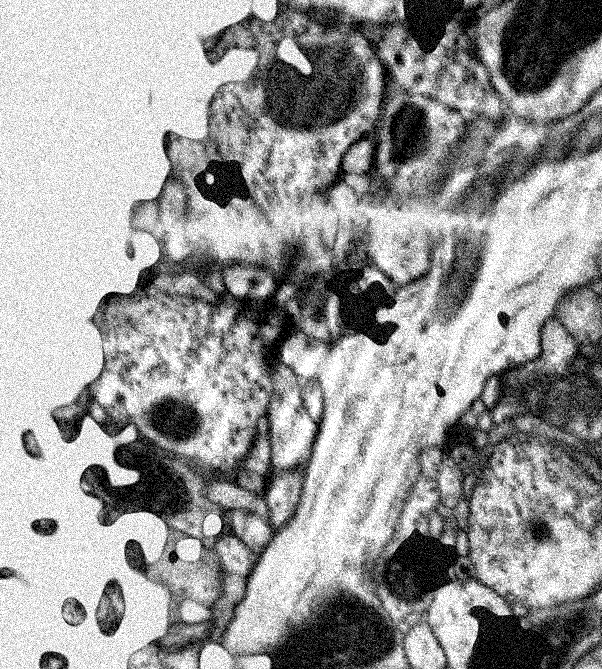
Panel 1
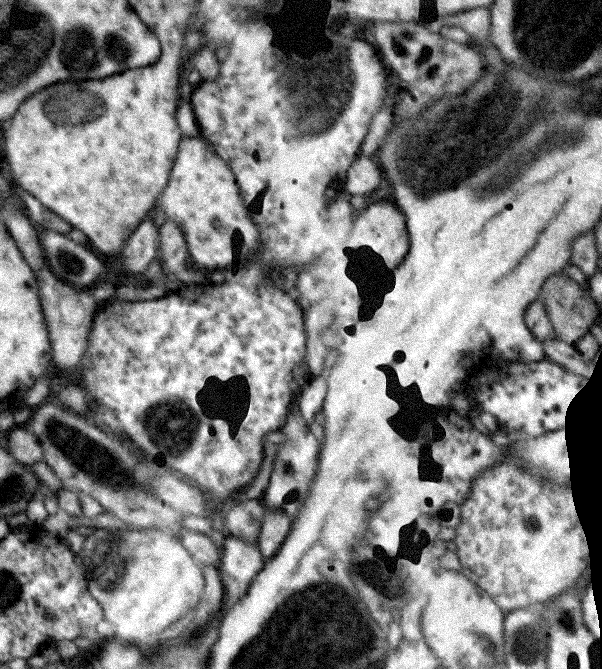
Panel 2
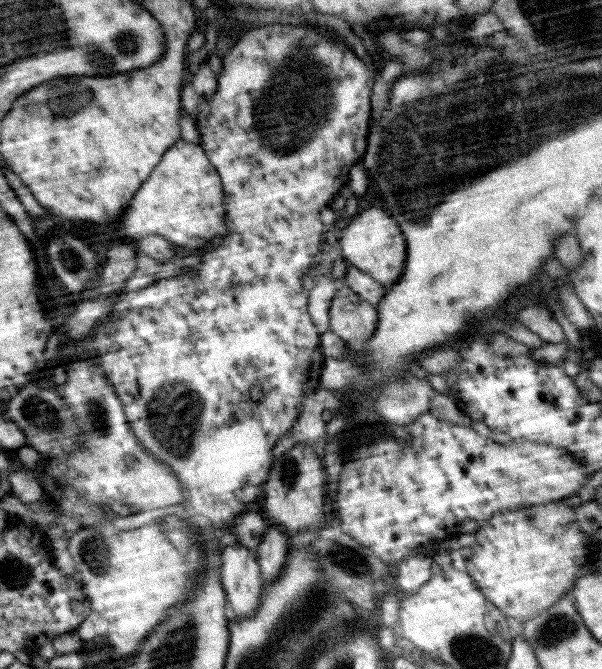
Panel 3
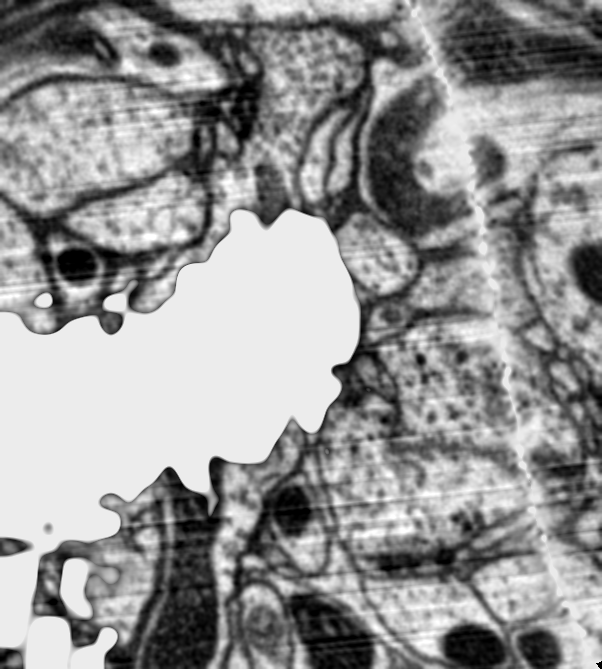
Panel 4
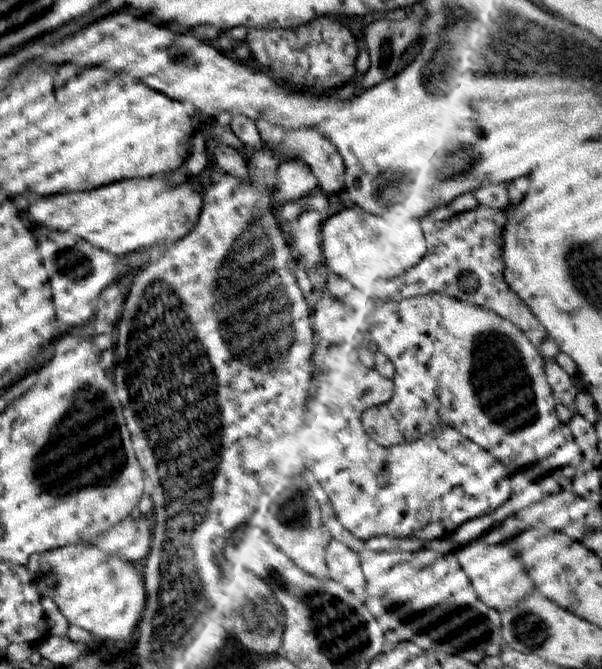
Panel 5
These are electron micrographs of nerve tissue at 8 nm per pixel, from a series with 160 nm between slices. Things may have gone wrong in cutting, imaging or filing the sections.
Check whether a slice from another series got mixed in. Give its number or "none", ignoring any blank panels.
none

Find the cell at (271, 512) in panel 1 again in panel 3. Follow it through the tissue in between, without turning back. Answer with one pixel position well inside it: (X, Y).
(271, 553)

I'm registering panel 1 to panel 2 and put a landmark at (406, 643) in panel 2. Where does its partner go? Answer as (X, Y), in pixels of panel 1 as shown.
(413, 637)

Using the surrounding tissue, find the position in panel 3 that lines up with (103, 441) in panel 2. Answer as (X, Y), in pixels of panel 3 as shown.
(100, 434)

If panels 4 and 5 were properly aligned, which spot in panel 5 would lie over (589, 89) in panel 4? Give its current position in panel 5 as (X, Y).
(596, 89)

